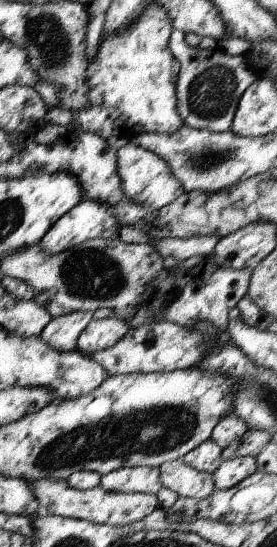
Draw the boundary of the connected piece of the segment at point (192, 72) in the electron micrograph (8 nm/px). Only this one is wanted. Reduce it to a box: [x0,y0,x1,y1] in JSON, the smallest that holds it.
[169,30,257,132]

